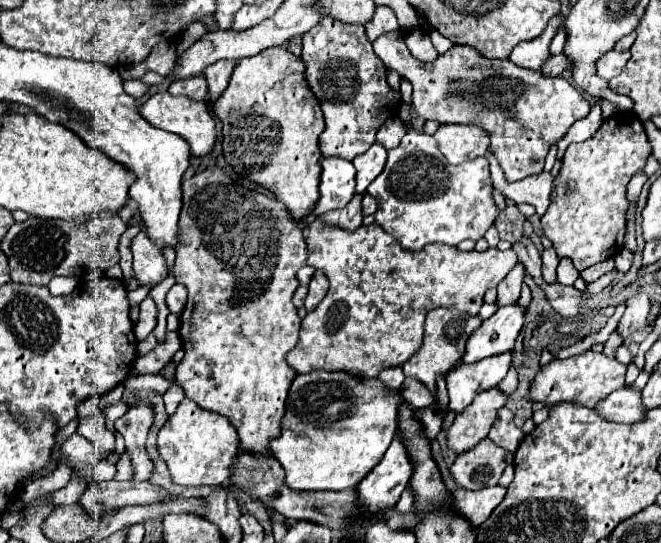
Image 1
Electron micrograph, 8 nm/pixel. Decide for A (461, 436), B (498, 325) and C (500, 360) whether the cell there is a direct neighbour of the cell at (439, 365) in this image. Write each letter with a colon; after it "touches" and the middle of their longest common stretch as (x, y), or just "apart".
A: apart
B: touches (468, 340)
C: touches (452, 368)

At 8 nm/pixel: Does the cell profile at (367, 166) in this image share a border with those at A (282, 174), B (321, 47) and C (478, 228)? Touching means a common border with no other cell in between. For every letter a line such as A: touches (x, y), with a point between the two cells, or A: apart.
A: apart
B: touches (363, 151)
C: touches (379, 173)

